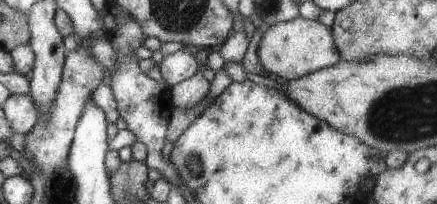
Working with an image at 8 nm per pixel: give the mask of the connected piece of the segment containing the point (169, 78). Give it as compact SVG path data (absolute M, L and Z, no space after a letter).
M180 49L179 51L166 55L159 62L162 78L168 87L178 84L183 80L188 80L201 70L195 56L190 50Z

